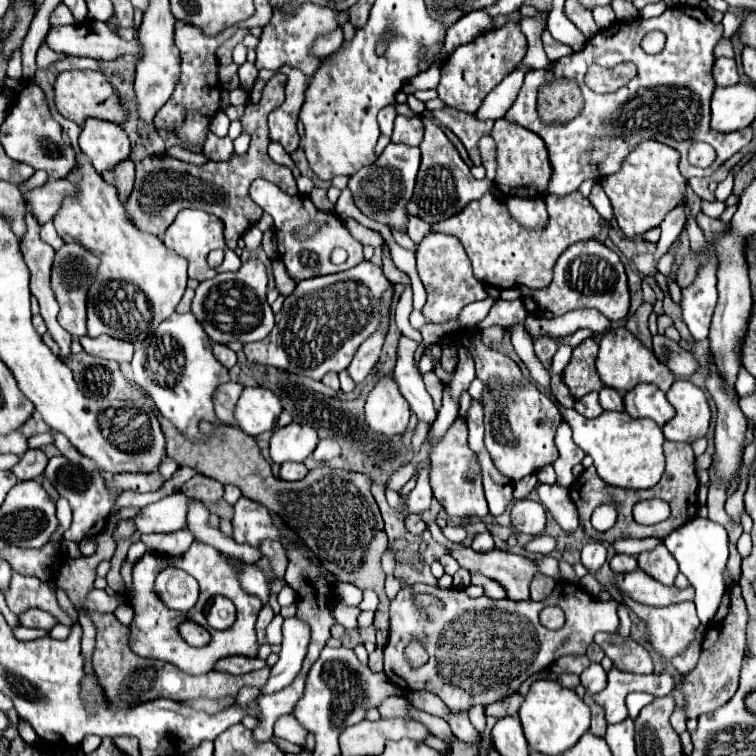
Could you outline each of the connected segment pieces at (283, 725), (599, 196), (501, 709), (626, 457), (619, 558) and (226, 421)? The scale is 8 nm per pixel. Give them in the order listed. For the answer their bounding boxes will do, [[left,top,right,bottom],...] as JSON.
[[274,714,306,746],[588,186,614,222],[484,692,524,718],[566,410,664,488],[610,554,638,574],[214,382,244,426]]

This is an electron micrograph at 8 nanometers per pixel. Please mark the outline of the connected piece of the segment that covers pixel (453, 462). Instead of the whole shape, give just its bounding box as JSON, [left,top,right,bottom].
[430,418,488,518]

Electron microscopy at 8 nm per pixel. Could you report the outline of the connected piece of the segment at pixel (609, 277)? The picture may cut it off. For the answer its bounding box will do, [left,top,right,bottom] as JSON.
[520,240,630,320]

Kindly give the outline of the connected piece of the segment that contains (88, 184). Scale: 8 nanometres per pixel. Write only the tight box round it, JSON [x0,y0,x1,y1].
[52,162,188,344]

